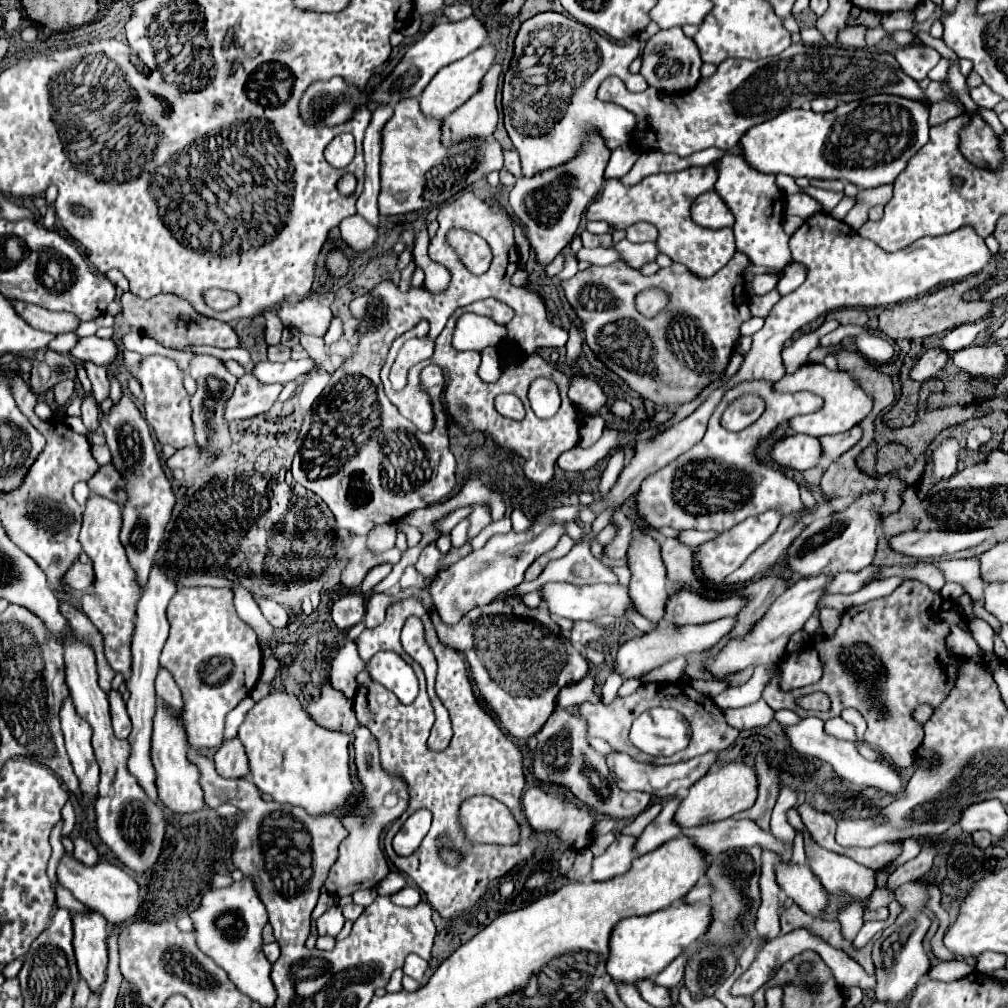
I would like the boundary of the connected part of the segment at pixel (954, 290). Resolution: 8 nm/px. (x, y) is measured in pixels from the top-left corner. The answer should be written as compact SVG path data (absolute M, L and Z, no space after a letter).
M955 282L943 288L937 288L933 294L925 294L915 300L899 302L891 308L885 308L879 314L879 330L887 334L893 340L907 338L907 340L919 340L931 334L943 334L945 330L953 326L961 326L967 322L977 322L985 318L991 310L991 302L963 302L961 294L967 290L969 282Z

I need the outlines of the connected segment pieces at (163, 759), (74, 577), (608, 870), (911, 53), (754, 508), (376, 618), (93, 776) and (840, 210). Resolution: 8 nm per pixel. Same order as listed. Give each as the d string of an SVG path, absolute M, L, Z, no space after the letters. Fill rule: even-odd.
M163 702L157 704L155 718L153 718L153 738L151 738L151 760L157 772L157 792L163 806L167 806L173 812L195 812L205 806L203 802L203 790L199 786L199 770L197 766L187 758L187 734L175 716L175 712L165 706Z
M73 562L71 568L65 572L65 576L61 580L67 588L71 588L75 592L79 592L79 590L83 592L93 582L93 568L91 568L91 564Z
M619 834L615 842L597 858L593 858L593 868L589 874L589 880L593 882L603 882L609 878L615 878L623 872L627 872L627 866L637 858L633 850L635 838L633 836L623 836Z
M925 44L899 48L899 50L903 50L903 54L901 54L901 60L899 60L899 54L895 52L897 62L901 64L903 72L909 74L911 78L915 78L917 82L921 82L927 76L927 72L935 66L935 62L941 58L935 48L925 46Z
M741 382L723 396L709 420L703 440L641 482L633 506L639 522L649 528L671 526L677 530L693 528L725 532L745 518L759 516L767 510L777 510L781 516L791 516L805 510L799 496L799 486L779 470L761 464L753 456L753 450L757 448L761 438L777 428L777 424L793 416L819 410L819 406L823 406L823 400L817 394L807 392L775 394L771 386L773 384L769 382ZM743 394L755 394L763 398L765 412L745 430L729 432L721 426L721 414L733 400L741 398Z
M371 594L366 601L366 613L364 623L367 628L374 628L381 625L386 618L389 604L397 602L397 596L385 596L385 594Z
M71 696L63 698L59 718L73 770L79 782L83 782L87 798L91 798L91 794L97 794L97 782L99 782L99 764L95 762L95 754L91 748L91 734L93 734L91 726L89 722L79 718Z
M843 196L843 200L831 210L831 216L837 218L837 220L843 220L845 214L853 208L853 204L855 204L855 198L847 198L847 196Z

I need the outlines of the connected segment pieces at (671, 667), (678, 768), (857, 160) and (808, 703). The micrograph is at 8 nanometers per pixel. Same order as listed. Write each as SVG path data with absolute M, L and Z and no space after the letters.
M677 656L675 660L665 662L665 666L653 668L651 672L643 674L639 680L641 680L643 684L647 684L647 682L667 682L667 680L673 682L673 680L681 680L683 668L685 668L685 660L683 660L683 656Z
M611 752L605 756L605 762L607 762L607 768L621 790L641 790L651 796L667 798L667 796L677 796L677 794L683 794L685 790L689 790L691 784L695 784L699 778L705 776L705 772L713 766L715 758L717 758L717 754L705 754L705 756L691 758L687 762L677 762L671 766L653 766L653 764L637 762L623 752Z
M875 94L857 102L839 104L833 112L813 112L813 110L787 110L743 134L741 146L743 156L751 166L763 170L765 174L787 174L793 178L817 178L817 180L847 180L857 188L877 188L883 184L893 184L895 178L905 170L907 162L923 148L929 140L929 110L915 100L897 98L889 94Z
M813 692L813 694L801 696L797 700L797 704L803 706L803 708L809 708L809 710L823 710L823 712L827 712L829 706L831 706L831 700L823 692Z

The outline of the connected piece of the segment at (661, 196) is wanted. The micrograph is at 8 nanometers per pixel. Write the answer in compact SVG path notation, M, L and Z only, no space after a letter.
M713 162L709 166L693 166L681 172L651 174L633 186L625 186L619 178L609 178L603 182L597 200L587 208L587 220L605 220L611 226L611 232L623 230L641 220L651 222L659 230L659 238L655 242L659 252L667 254L673 262L685 264L693 274L709 278L719 270L719 264L727 264L731 260L731 254L735 254L733 230L701 228L691 220L689 214L693 200L713 190L715 182L717 182L717 168Z

